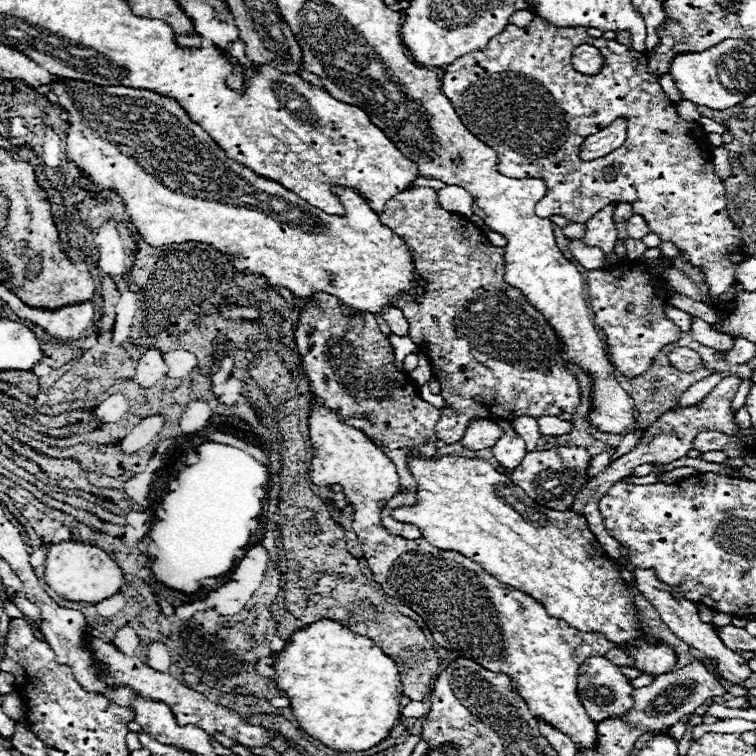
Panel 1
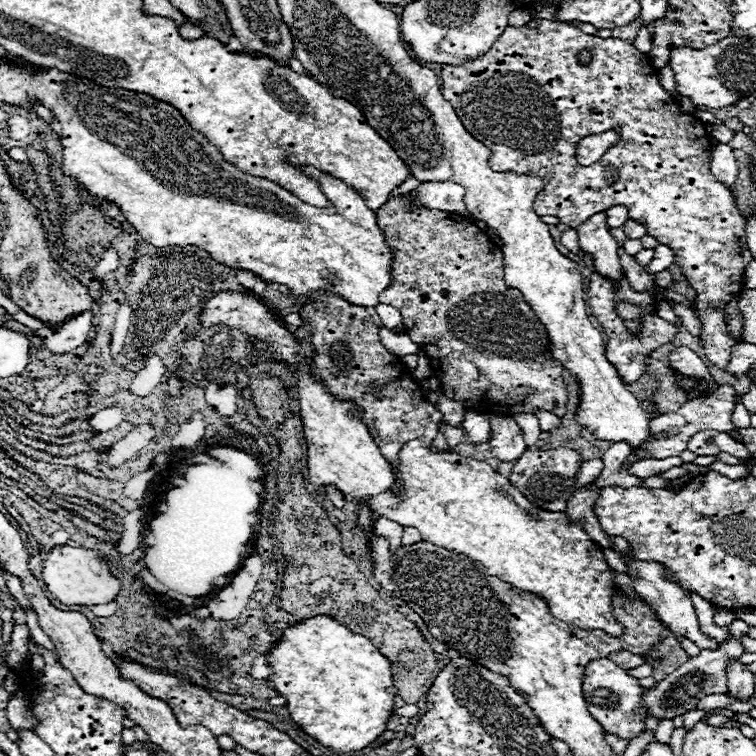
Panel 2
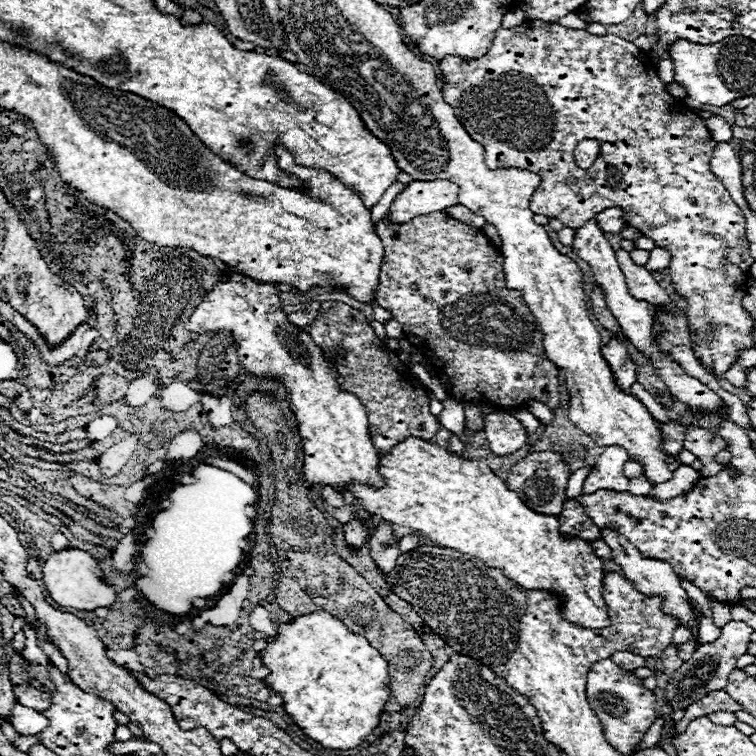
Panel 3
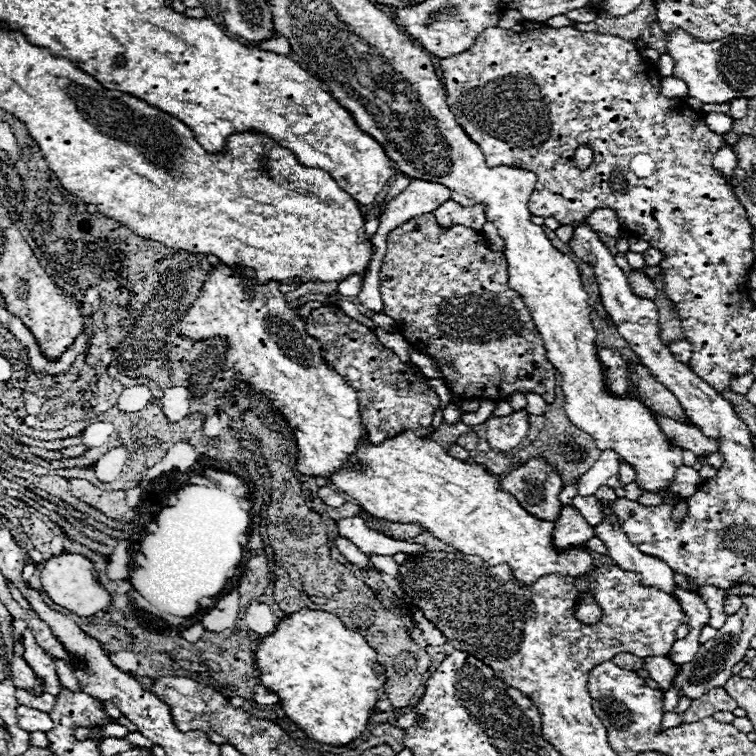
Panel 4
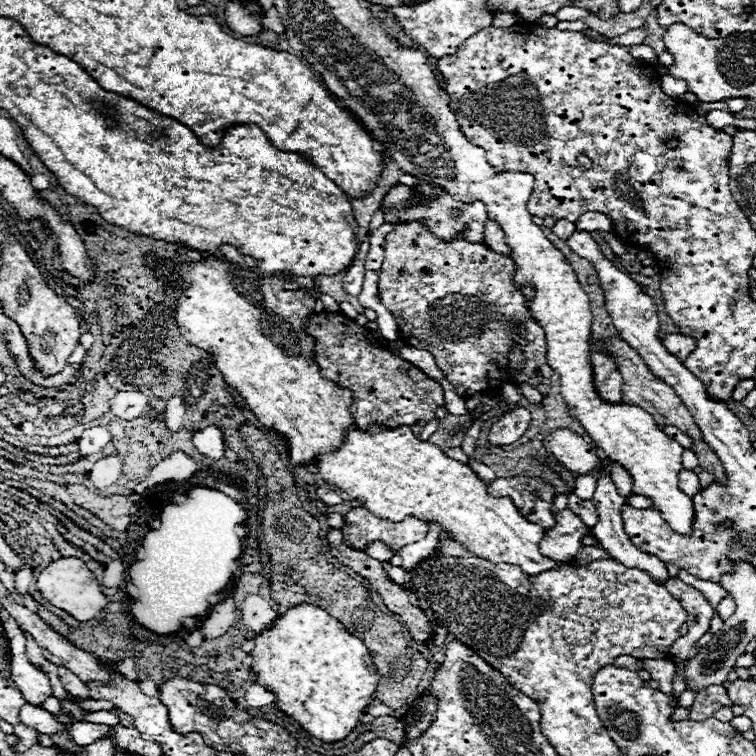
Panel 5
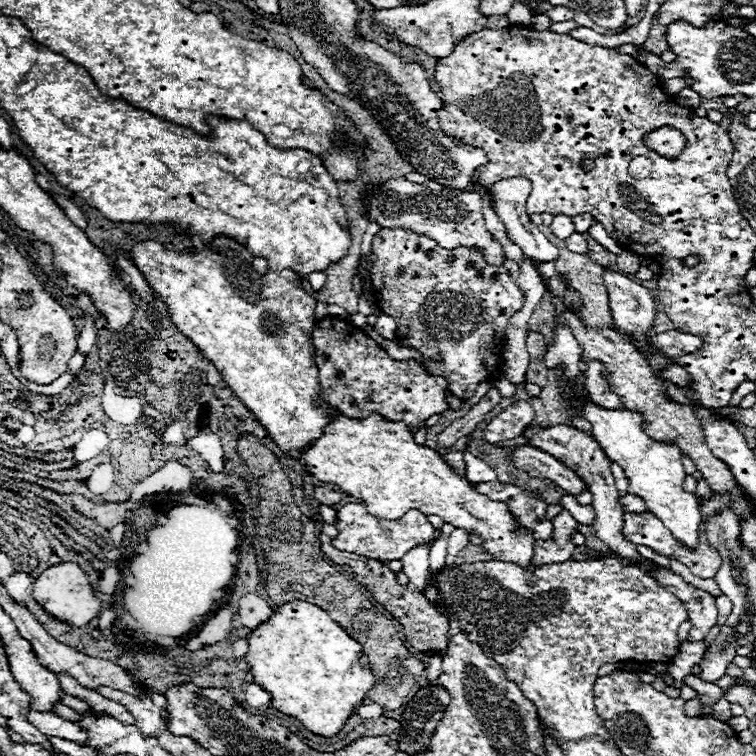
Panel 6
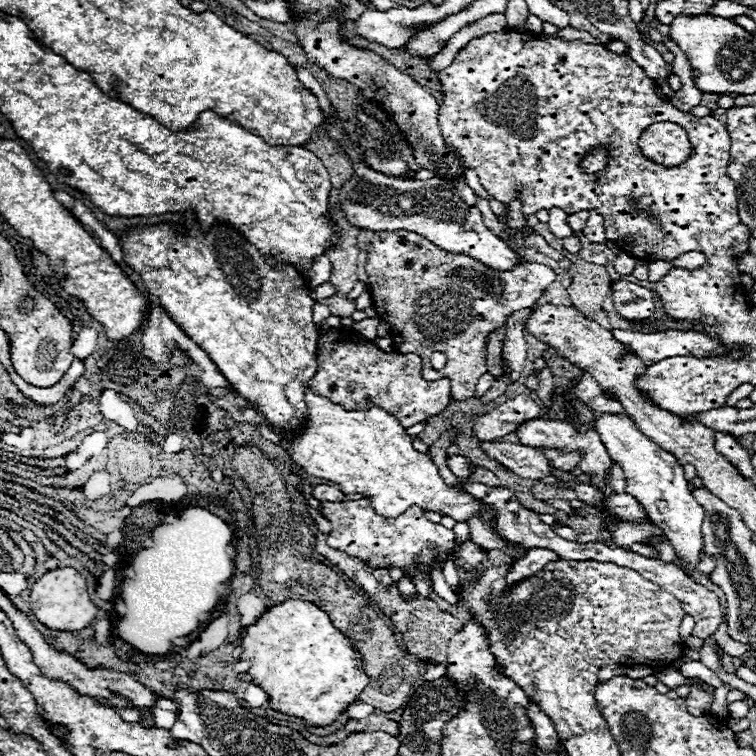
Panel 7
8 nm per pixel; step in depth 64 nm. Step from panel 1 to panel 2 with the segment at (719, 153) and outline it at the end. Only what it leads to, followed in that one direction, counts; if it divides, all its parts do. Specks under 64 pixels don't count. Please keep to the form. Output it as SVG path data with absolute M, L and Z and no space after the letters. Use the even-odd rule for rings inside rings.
M716 144L710 158L710 170L718 182L730 188L738 178L738 162L734 158L734 150L724 144Z

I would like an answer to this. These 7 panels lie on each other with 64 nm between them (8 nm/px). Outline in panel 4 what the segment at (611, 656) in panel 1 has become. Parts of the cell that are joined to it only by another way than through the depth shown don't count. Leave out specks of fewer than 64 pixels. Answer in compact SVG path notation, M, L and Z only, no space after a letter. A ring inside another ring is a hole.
M620 654L620 656L614 656L612 660L616 666L624 668L624 670L640 670L642 668L642 658L634 658L634 656L628 656L628 654Z

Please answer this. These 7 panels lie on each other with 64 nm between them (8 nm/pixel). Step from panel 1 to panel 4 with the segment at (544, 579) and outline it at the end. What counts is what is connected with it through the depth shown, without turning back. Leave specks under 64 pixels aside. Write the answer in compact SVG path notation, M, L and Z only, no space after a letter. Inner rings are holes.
M404 430L400 436L394 436L392 440L384 440L380 444L372 444L370 440L362 440L356 446L356 452L348 458L348 464L340 472L334 472L330 476L330 484L346 492L348 496L356 498L362 506L362 510L370 512L376 518L384 518L390 522L414 522L420 524L426 532L440 538L446 544L456 546L464 554L476 554L488 564L508 564L514 570L514 576L526 584L536 582L544 574L560 572L560 574L584 574L590 568L594 568L592 556L582 550L574 548L568 554L556 554L552 548L552 530L554 522L536 520L524 508L520 508L518 500L512 494L504 494L498 490L498 482L492 474L484 470L482 464L468 464L462 460L456 460L448 456L448 452L428 438L418 438L414 432ZM586 594L586 596L580 600L580 604L578 604L578 608L576 608L576 614L578 614L578 618L580 618L582 622L586 622L586 624L596 624L596 622L602 618L602 610L600 610L600 606L596 604L596 600L592 598L592 594Z

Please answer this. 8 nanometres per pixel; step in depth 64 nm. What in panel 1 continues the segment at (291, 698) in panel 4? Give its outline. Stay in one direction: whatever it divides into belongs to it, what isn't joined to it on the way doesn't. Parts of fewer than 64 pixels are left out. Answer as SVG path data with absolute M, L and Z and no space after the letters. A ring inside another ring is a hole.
M320 618L290 636L286 646L272 656L274 660L274 680L280 692L290 698L290 710L298 720L300 728L310 736L316 736L324 746L338 750L338 752L362 752L378 742L382 742L394 722L400 718L400 696L402 696L402 682L398 678L396 662L386 656L370 638L352 634L346 626Z

